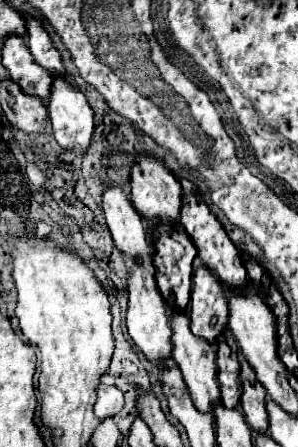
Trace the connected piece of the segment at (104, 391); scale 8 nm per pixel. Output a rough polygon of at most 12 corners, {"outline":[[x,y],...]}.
{"outline":[[99,384],[95,416],[105,420],[123,410],[123,392]]}

